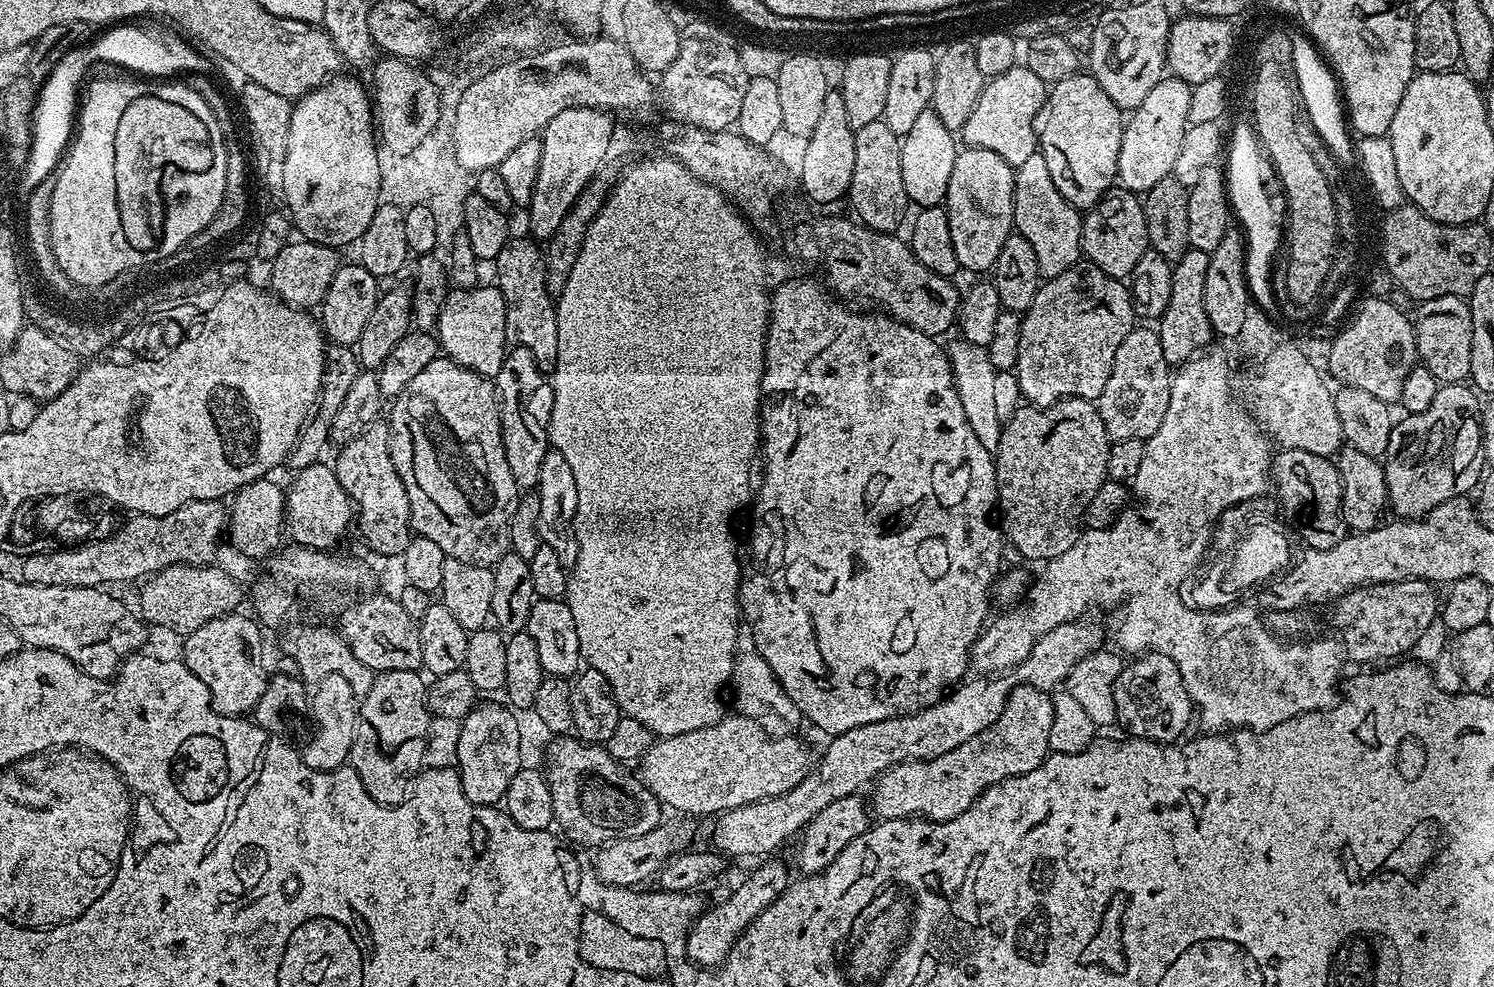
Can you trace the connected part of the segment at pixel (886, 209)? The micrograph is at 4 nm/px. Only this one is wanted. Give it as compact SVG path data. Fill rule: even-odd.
M883 118L855 129L855 133L854 178L848 187L847 199L852 200L854 216L859 223L879 232L895 233L910 209L906 186L902 182L901 137L886 126Z

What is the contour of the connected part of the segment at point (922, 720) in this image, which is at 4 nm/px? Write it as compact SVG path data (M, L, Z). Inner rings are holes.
M1081 618L1054 626L1050 634L1034 642L1030 654L1022 658L1022 662L1018 662L1018 666L1014 666L1010 672L972 678L976 679L972 681L969 679L951 689L943 700L926 710L886 718L882 722L870 722L866 726L846 730L841 736L831 737L820 765L817 768L815 765L790 791L719 813L714 820L716 825L712 828L711 847L728 858L767 857L775 853L772 852L775 848L782 847L792 835L793 839L803 830L816 817L818 810L826 810L826 806L830 806L830 802L838 802L838 798L857 795L864 790L860 788L867 789L894 765L909 764L912 760L933 760L942 754L950 754L950 750L958 750L962 742L970 742L970 738L982 734L991 724L998 722L1016 685L1034 686L1046 693L1059 689L1080 661L1088 659L1093 652L1101 651L1104 632L1088 619Z

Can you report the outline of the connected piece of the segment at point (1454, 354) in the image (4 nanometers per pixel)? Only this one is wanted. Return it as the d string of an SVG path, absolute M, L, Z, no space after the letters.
M1442 294L1420 304L1414 312L1414 338L1419 363L1441 384L1463 384L1472 375L1470 354L1474 350L1472 306L1465 297Z

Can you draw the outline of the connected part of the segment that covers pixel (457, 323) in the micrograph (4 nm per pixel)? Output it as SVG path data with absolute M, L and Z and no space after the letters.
M484 287L449 291L436 319L434 335L447 359L474 370L479 376L494 378L502 370L504 353L510 347L506 334L506 302L499 288Z

